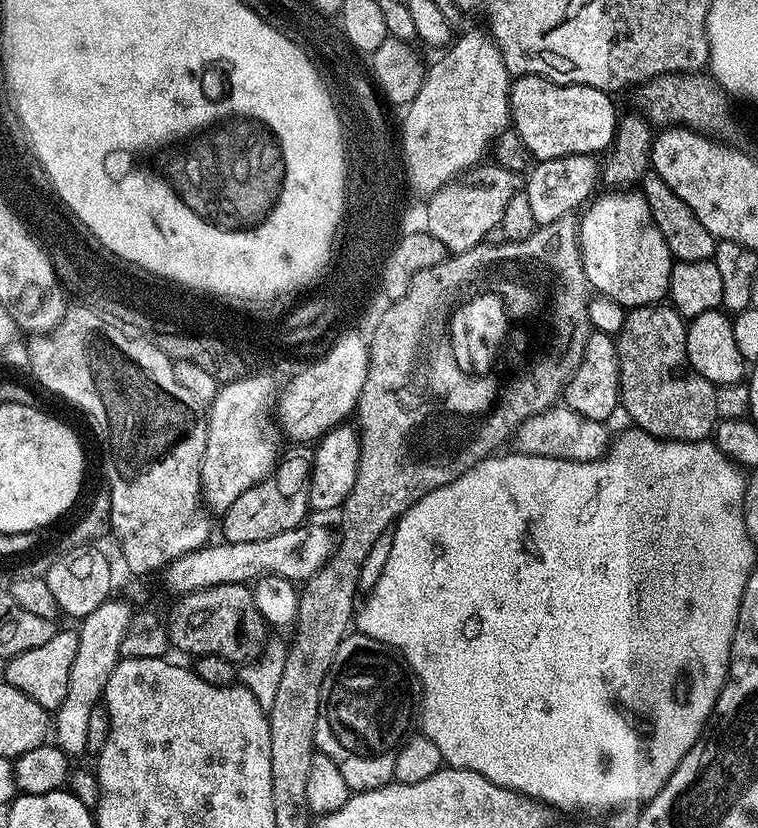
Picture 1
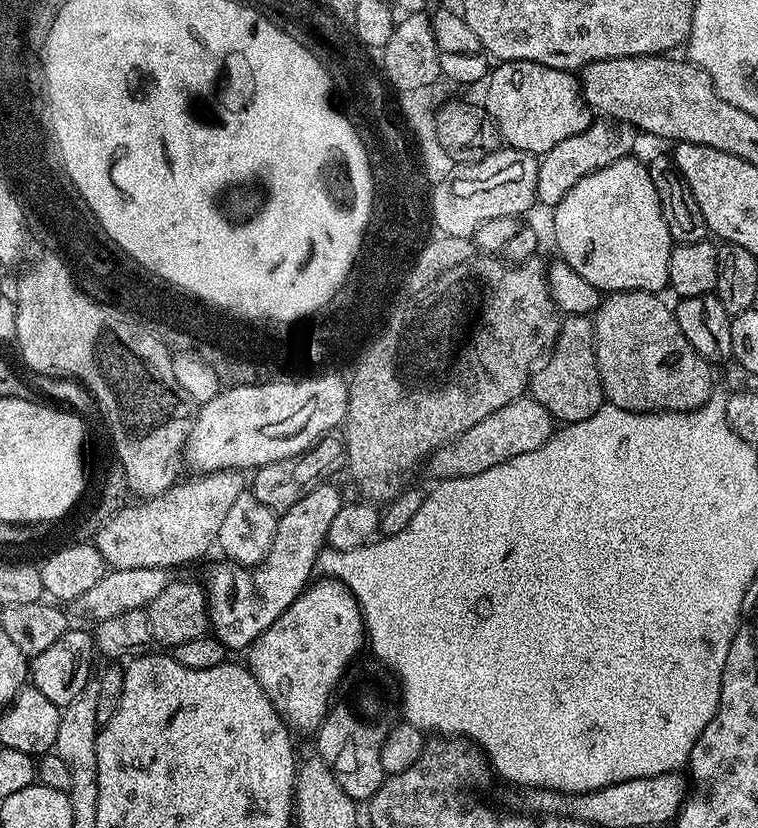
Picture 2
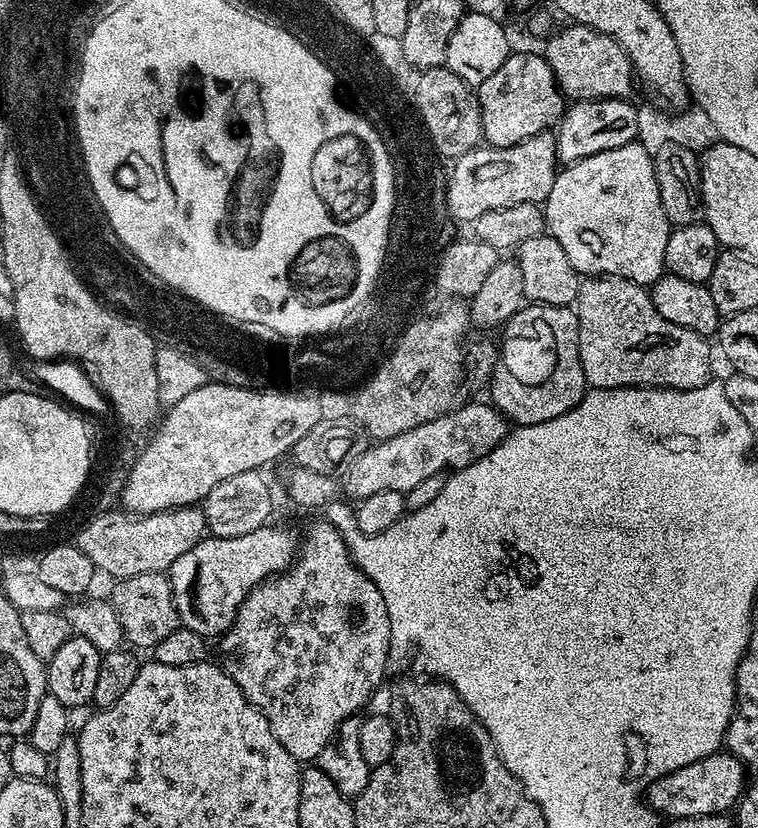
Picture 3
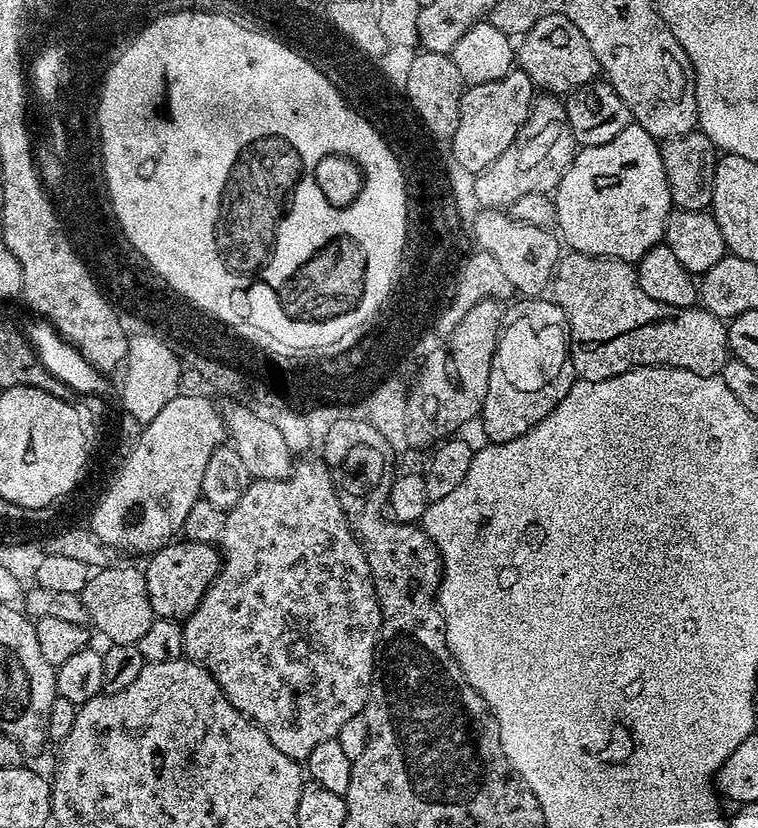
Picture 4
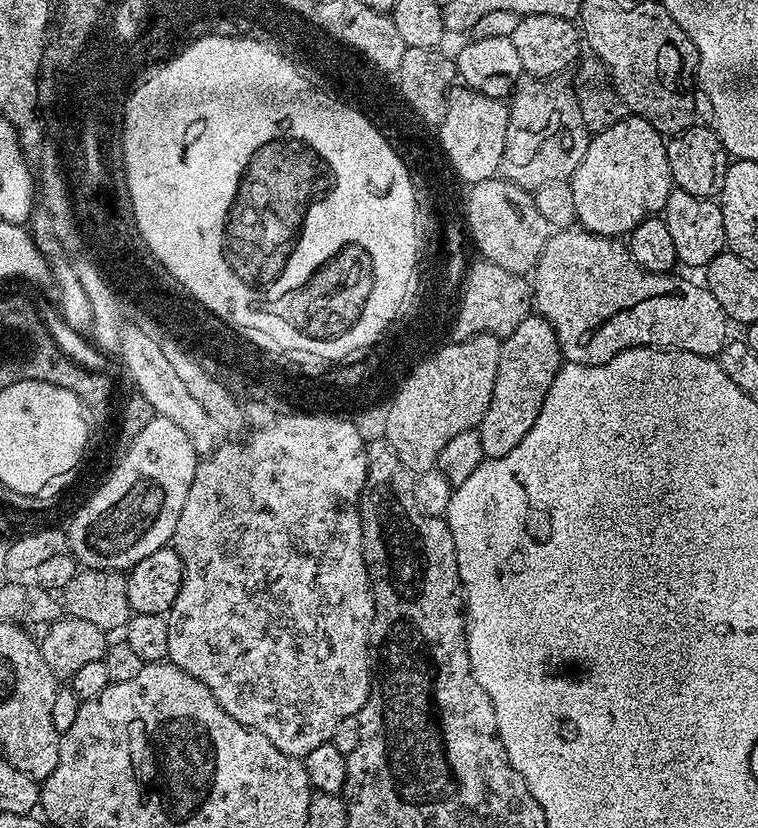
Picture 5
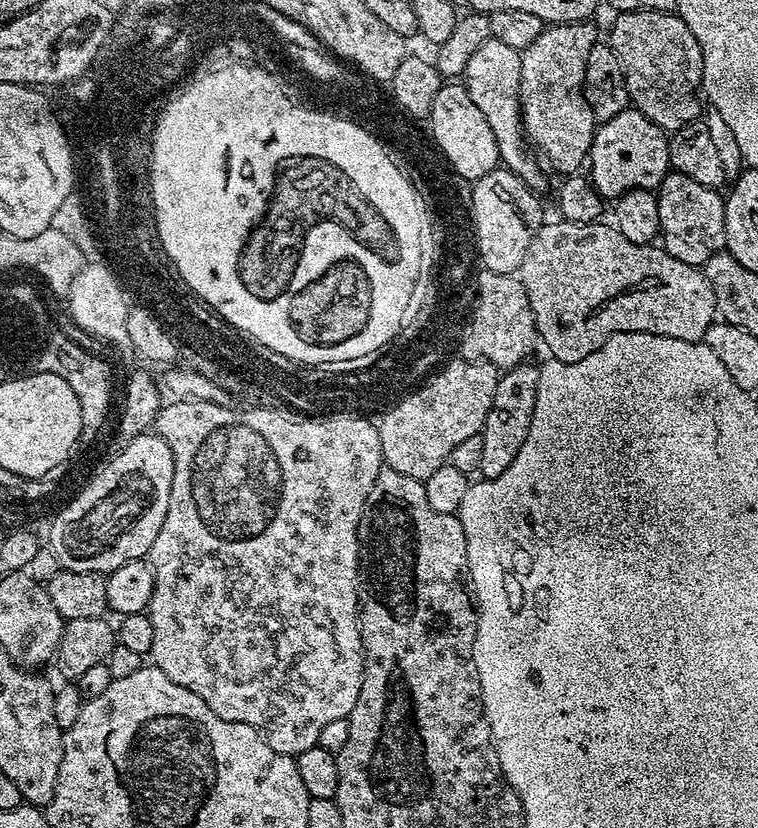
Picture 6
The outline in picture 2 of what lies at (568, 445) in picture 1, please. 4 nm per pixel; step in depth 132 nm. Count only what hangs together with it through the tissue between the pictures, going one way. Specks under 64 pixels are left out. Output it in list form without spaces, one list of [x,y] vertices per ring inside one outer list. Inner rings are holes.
[[[521,398],[494,410],[494,414],[482,418],[482,422],[470,426],[461,436],[433,452],[426,469],[437,481],[482,474],[482,470],[490,470],[490,466],[538,450],[552,437],[553,431],[554,421],[546,406],[531,398]]]

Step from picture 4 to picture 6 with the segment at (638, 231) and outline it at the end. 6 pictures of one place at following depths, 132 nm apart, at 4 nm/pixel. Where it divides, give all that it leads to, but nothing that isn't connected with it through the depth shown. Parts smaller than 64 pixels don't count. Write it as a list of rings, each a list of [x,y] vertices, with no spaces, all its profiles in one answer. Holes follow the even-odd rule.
[[[629,106],[622,114],[603,121],[592,138],[590,179],[604,198],[615,198],[635,188],[659,189],[670,171],[668,136],[650,118]]]

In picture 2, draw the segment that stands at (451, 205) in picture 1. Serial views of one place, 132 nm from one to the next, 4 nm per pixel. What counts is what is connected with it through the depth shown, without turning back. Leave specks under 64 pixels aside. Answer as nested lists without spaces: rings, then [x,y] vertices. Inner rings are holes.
[[[501,146],[494,154],[482,158],[478,162],[453,167],[451,169],[453,172],[445,175],[445,181],[440,183],[439,192],[436,193],[436,218],[439,220],[441,228],[448,229],[448,232],[452,233],[469,232],[473,237],[484,220],[506,218],[507,216],[522,217],[523,212],[530,211],[532,204],[537,203],[539,165],[540,161],[533,153]]]

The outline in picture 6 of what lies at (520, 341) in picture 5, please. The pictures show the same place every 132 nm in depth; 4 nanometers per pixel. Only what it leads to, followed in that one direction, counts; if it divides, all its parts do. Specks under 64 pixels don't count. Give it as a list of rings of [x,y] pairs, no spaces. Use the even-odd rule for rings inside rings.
[[[525,362],[507,369],[501,375],[498,386],[494,390],[494,402],[490,402],[490,414],[486,414],[484,428],[480,432],[482,438],[482,462],[479,475],[486,480],[498,478],[514,458],[518,458],[518,450],[522,450],[522,442],[526,442],[526,433],[530,430],[530,418],[534,418],[534,398],[538,394],[539,367],[532,362]]]

